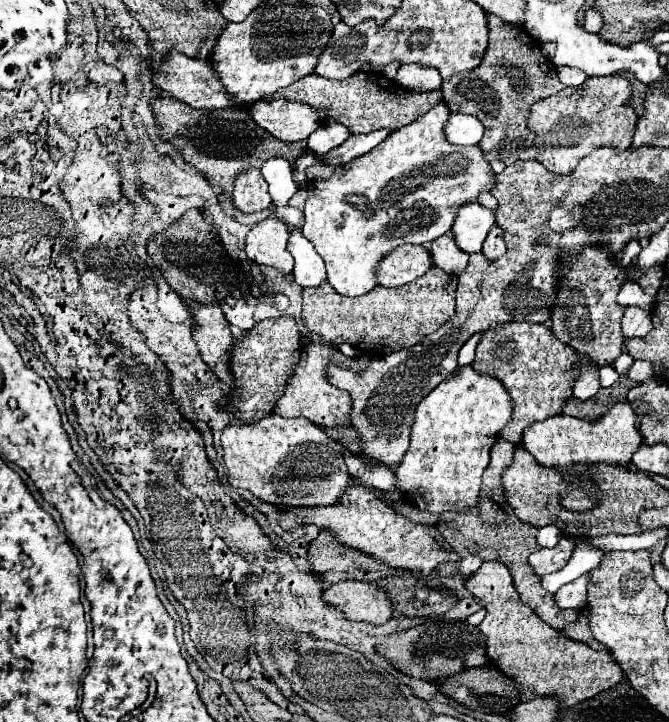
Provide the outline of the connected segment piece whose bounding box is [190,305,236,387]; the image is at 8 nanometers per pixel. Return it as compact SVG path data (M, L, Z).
M194 305L190 307L190 311L196 321L194 341L200 347L202 359L222 383L226 383L228 387L236 387L232 383L232 375L228 375L228 351L236 341L222 309L218 305Z

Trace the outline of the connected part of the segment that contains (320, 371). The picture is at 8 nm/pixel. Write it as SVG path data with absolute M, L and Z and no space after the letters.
M310 343L302 349L300 363L296 365L296 371L292 373L292 379L288 379L288 387L284 395L278 399L274 413L282 417L306 417L314 425L330 431L342 431L346 427L352 427L350 423L350 413L352 413L352 397L344 389L336 389L334 385L328 383L328 363L340 363L340 367L348 367L350 371L364 371L368 367L370 359L368 357L358 357L358 359L348 359L342 355L338 347L332 345L322 345L322 343Z

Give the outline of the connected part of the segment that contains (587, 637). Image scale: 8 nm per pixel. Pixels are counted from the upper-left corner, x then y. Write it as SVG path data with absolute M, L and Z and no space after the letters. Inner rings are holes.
M582 609L578 611L578 619L574 623L570 623L568 627L564 627L564 633L570 637L570 639L576 639L576 641L582 641L586 645L592 645L594 649L602 649L602 651L608 651L602 643L598 643L588 627L588 609Z

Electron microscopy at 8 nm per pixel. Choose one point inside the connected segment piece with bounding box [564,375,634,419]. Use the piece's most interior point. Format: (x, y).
(596, 407)

